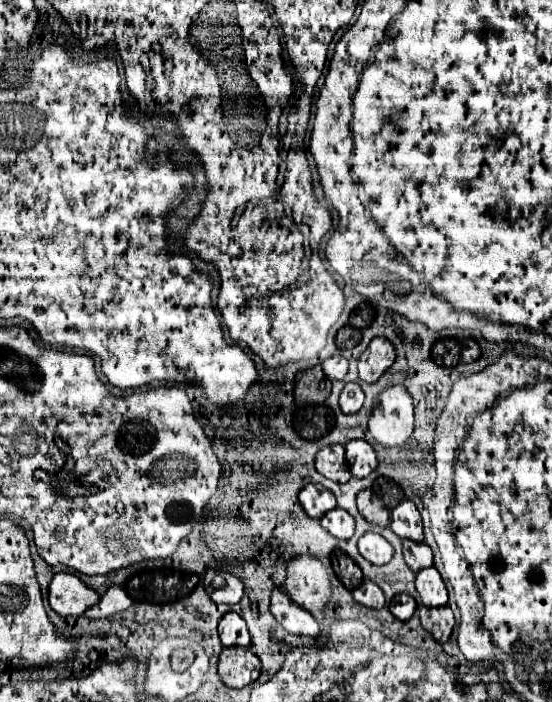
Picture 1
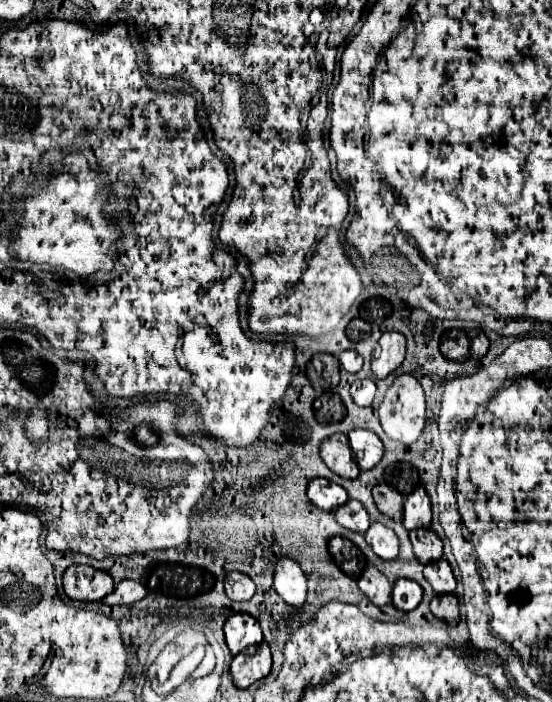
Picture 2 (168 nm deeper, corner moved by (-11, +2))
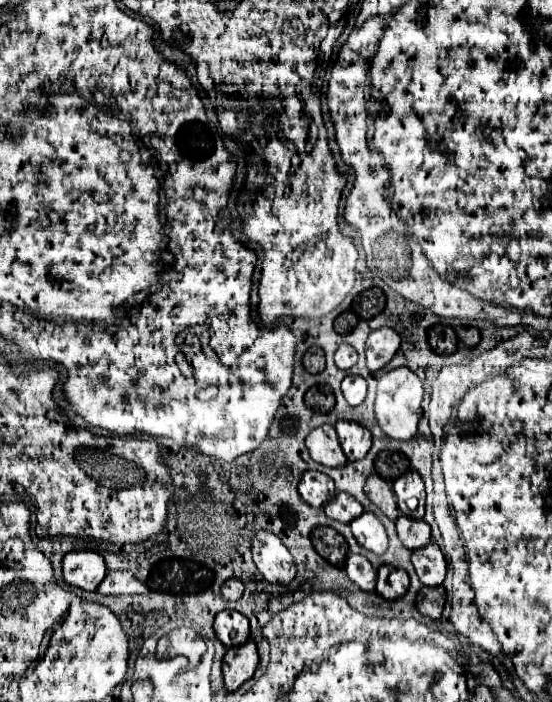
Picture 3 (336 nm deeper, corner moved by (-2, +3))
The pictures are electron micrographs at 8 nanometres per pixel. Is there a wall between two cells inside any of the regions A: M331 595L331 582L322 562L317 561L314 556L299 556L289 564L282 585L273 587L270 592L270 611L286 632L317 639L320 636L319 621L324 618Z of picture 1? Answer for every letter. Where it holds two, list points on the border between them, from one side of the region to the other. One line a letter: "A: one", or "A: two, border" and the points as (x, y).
A: two, border (281, 585), (294, 601), (308, 609), (318, 621)

